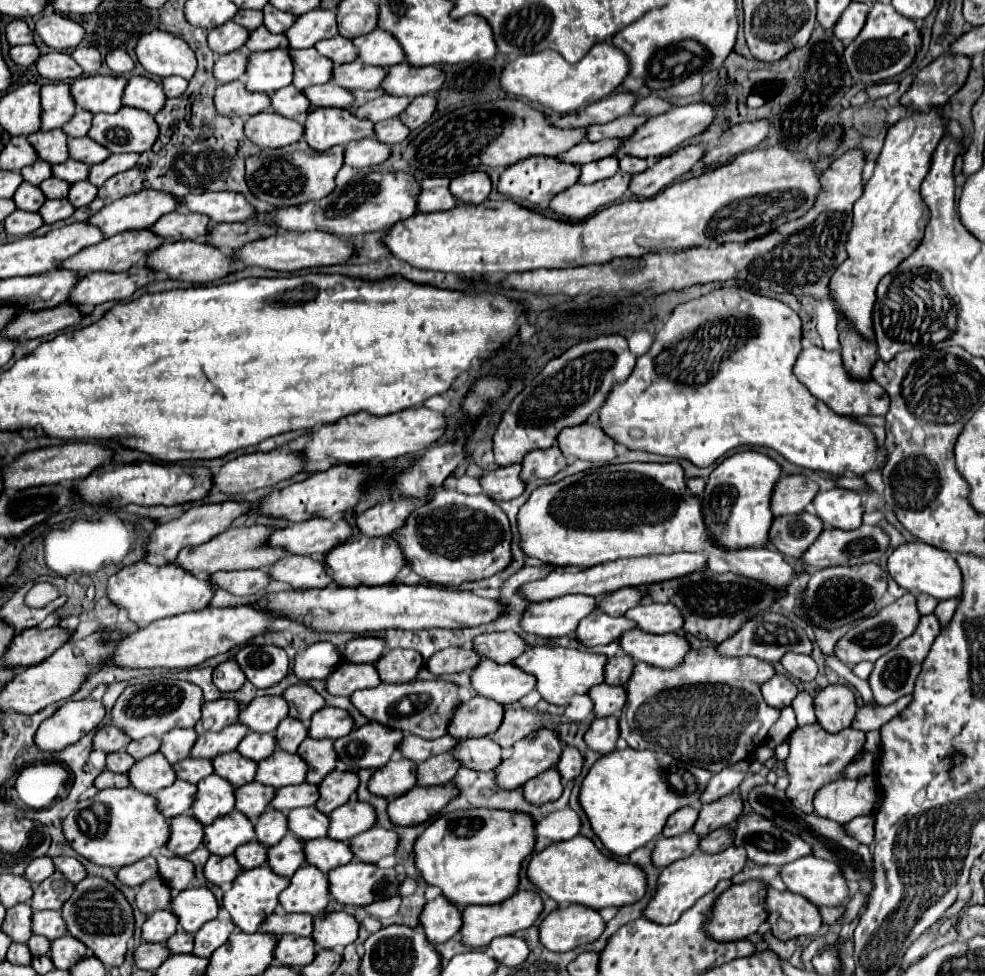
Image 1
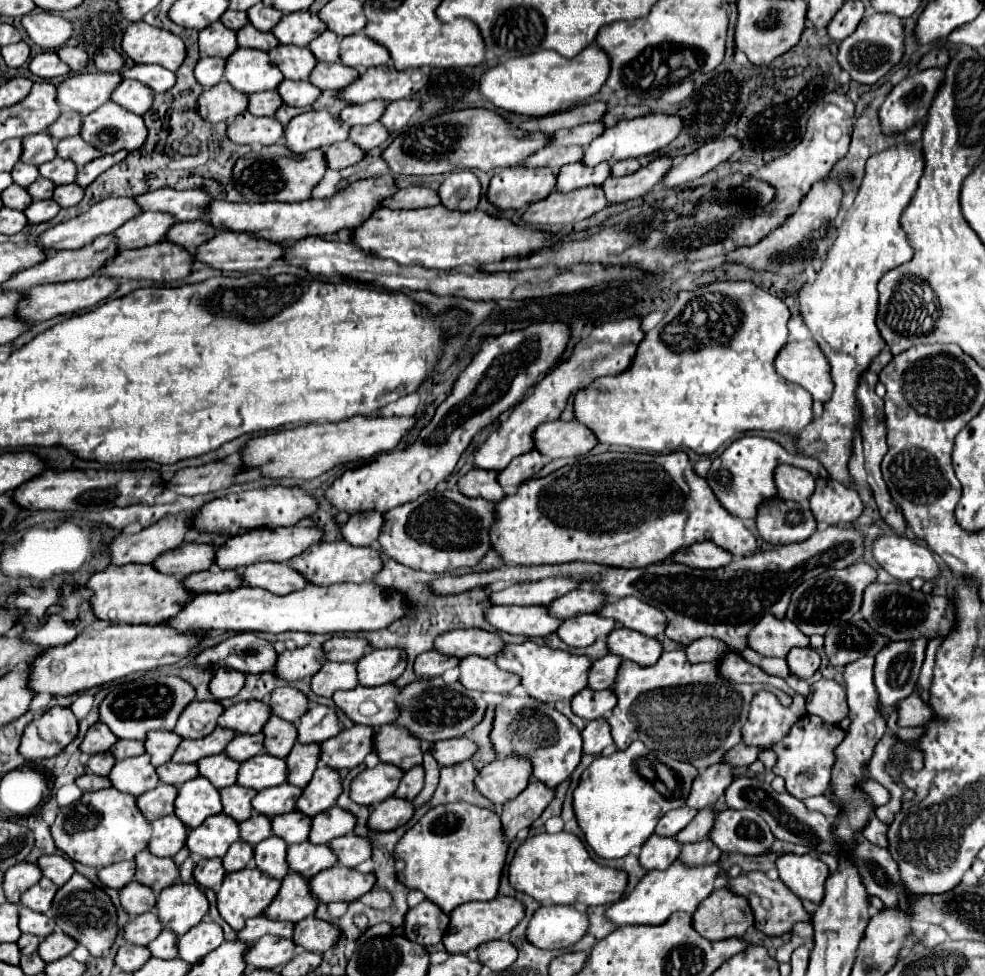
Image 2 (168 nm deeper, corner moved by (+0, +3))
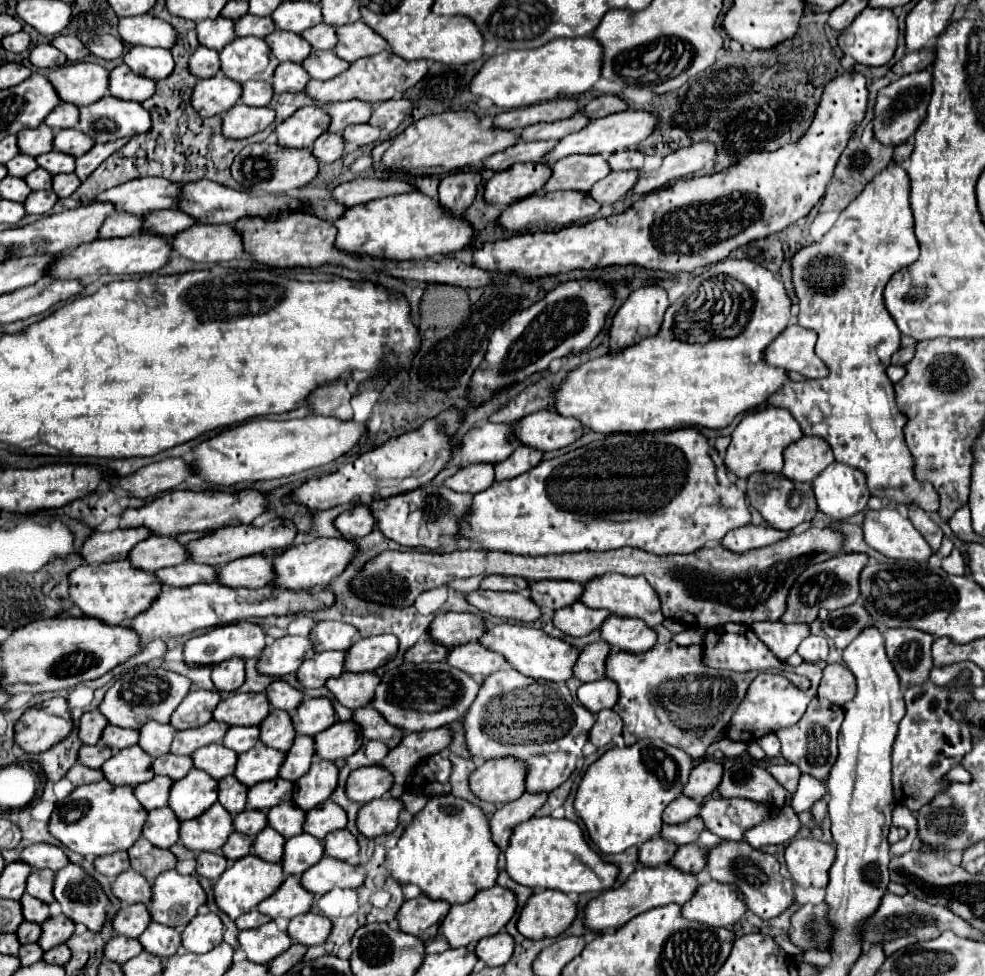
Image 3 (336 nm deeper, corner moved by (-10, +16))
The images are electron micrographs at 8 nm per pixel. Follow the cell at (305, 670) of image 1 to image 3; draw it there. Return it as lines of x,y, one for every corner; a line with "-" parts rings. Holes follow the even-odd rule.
284,636
274,640
262,650
258,658
256,670
268,676
286,676
294,674
302,660
314,656
314,648
310,638
306,636

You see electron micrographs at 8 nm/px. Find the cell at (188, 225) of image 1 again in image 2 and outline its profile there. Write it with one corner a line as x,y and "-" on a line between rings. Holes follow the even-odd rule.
146,211
124,223
120,229
114,231
114,235
120,247
138,249
144,245
154,245
158,241
164,241
164,233
168,233
172,225
176,225
176,219
170,213

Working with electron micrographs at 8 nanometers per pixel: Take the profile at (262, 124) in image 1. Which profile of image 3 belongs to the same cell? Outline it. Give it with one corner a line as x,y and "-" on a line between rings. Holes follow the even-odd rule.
238,102
234,108
226,110
222,116
222,134
230,140
248,138
274,122
272,108
252,108

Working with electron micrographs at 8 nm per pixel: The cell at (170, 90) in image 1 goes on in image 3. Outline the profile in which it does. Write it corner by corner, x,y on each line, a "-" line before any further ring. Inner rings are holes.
132,46
130,52
122,56
122,62
140,76
150,80
160,80
170,76
174,70
174,60
170,50
166,48
150,48
150,46

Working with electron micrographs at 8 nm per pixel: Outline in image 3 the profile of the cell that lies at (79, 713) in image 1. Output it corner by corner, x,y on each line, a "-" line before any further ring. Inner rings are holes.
52,698
32,706
14,726
14,742
24,752
44,752
72,730
72,718
64,698

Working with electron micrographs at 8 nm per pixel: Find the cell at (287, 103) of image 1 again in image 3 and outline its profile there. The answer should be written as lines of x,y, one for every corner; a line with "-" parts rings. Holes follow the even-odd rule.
246,81
242,84
242,96
240,102
248,104
248,106
268,106
270,100
274,96
271,81

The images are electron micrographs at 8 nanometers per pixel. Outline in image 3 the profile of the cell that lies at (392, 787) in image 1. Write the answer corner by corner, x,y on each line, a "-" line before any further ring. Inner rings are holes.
376,764
352,770
346,780
346,796
358,804
368,804
376,798
386,796
390,788
392,774

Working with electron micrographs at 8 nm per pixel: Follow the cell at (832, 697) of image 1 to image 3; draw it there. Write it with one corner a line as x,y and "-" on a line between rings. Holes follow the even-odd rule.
828,664
824,668
822,682
818,686
818,696
828,698
832,704
844,706
856,694
854,674
844,664

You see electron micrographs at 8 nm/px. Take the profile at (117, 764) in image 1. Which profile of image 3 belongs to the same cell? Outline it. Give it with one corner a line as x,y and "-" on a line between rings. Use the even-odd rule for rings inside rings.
102,742
96,744
96,746
82,746
78,750
80,764
84,764
88,768
100,768
110,756
112,756
112,750
106,748

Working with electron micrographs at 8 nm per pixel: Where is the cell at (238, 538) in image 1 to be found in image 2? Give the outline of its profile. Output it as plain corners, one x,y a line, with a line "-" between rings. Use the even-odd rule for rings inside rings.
186,543
174,551
160,555
154,567
162,573
188,577
190,573
206,571
216,563
216,545
212,543

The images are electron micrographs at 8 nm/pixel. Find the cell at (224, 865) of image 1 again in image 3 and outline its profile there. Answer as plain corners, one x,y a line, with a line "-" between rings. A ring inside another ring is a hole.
200,852
196,854
196,874
208,880
218,880
222,872
228,868
228,860
222,854

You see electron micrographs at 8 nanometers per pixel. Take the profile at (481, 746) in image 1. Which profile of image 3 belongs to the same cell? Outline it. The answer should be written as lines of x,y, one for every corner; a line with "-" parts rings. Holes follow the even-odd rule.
446,728
424,730
424,732
408,732
396,748
384,756
378,766
386,768
394,776
394,784
390,788
392,798
402,798
406,790
406,782
414,770
414,766
426,756
434,752
442,752
450,744
450,732

